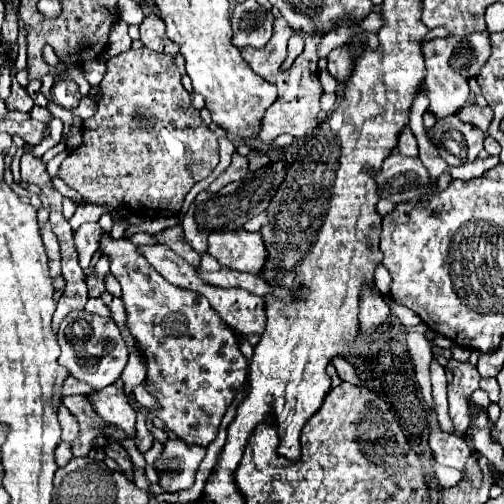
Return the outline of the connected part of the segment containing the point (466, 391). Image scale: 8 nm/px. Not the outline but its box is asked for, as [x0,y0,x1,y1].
[446,360,480,438]

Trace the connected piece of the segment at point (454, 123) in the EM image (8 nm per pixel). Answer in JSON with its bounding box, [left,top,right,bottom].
[426,116,484,166]

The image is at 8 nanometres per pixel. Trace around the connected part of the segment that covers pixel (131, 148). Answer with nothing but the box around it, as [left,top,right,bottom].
[58,47,218,216]

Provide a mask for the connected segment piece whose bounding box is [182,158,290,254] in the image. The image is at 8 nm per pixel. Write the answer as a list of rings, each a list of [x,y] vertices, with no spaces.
[[[282,158],[278,162],[270,162],[258,172],[248,172],[246,178],[238,180],[236,184],[226,184],[226,188],[218,190],[216,194],[200,192],[190,204],[186,216],[182,218],[184,242],[190,244],[190,248],[196,250],[198,254],[204,254],[208,250],[208,236],[212,232],[232,232],[232,230],[242,228],[250,218],[254,218],[256,214],[268,208],[270,198],[276,194],[278,186],[286,178],[286,168],[290,168],[290,162]]]

